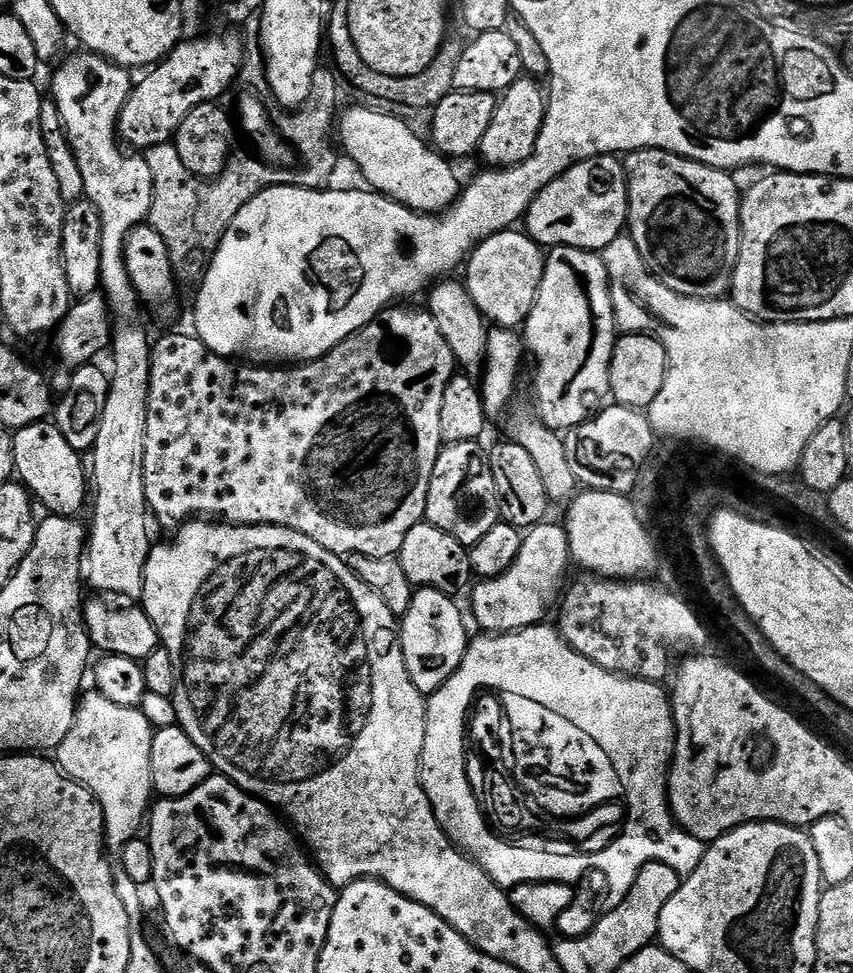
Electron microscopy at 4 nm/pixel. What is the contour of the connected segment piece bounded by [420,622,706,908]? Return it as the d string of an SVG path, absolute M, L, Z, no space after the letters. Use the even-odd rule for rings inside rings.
M541 622L519 632L480 634L469 643L455 674L427 697L428 721L420 759L420 784L445 834L499 888L507 890L519 884L576 884L588 873L601 872L608 896L606 904L613 908L630 894L630 886L634 886L634 878L638 878L642 866L651 860L662 862L686 878L698 870L706 844L684 831L668 807L668 769L672 767L672 752L676 748L676 723L669 693L665 689L663 692L659 683L634 680L594 666L590 658L582 658L582 654L572 649L555 627L546 625ZM480 684L496 684L539 700L574 720L608 749L623 785L632 796L632 824L628 824L628 836L616 848L608 848L604 856L580 860L578 856L566 858L519 851L489 835L472 801L474 792L468 792L468 780L464 780L461 749L464 731L468 729L468 696Z

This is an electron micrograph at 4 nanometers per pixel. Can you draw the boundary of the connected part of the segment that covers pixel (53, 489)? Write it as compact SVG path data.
M52 422L28 424L15 429L12 437L12 463L19 483L28 489L34 500L42 502L53 516L79 517L84 499L90 496L90 476L80 465L81 453L77 452Z

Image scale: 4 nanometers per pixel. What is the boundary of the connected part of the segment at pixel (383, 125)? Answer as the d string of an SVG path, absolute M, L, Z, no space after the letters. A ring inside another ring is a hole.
M352 108L348 113L341 115L338 120L338 144L343 155L357 164L358 169L366 176L366 181L372 187L372 191L381 196L389 196L394 202L404 204L411 212L425 214L443 214L455 204L460 197L462 183L456 177L452 169L453 161L447 156L440 155L435 147L430 146L427 139L424 140L404 120L391 116L391 111L375 112L372 108Z

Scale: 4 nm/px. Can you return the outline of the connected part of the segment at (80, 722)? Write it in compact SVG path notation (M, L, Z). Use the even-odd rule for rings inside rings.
M89 692L88 697L85 695L79 701L74 726L70 726L70 734L55 749L54 760L65 776L77 780L94 794L104 811L107 847L119 850L141 835L154 800L150 774L154 724L140 708L114 706L114 702L106 702L99 692Z

